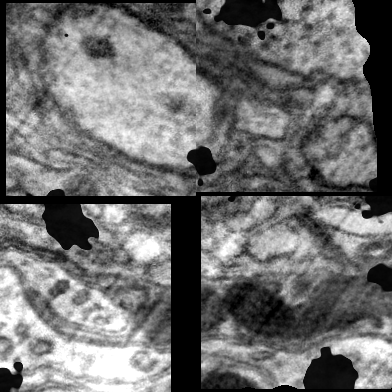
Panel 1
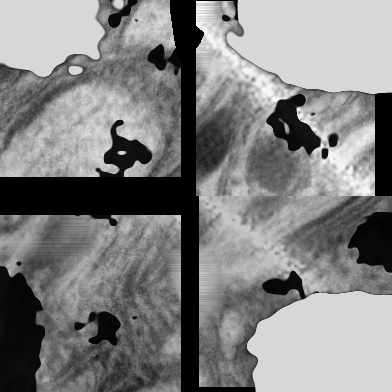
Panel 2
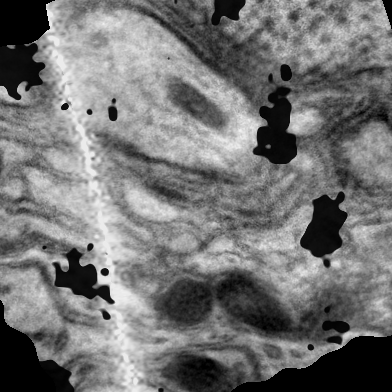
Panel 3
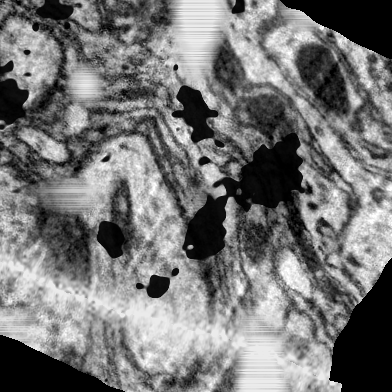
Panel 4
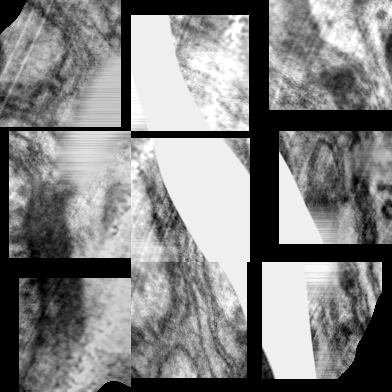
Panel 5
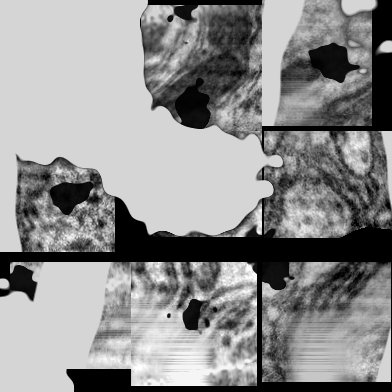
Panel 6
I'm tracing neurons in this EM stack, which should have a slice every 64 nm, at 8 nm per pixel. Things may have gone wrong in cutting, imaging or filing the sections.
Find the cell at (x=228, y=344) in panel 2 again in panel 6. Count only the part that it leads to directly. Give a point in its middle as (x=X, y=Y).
(x=356, y=149)

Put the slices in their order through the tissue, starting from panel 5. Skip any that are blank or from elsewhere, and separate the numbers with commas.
5, 4, 2, 3, 6, 1

